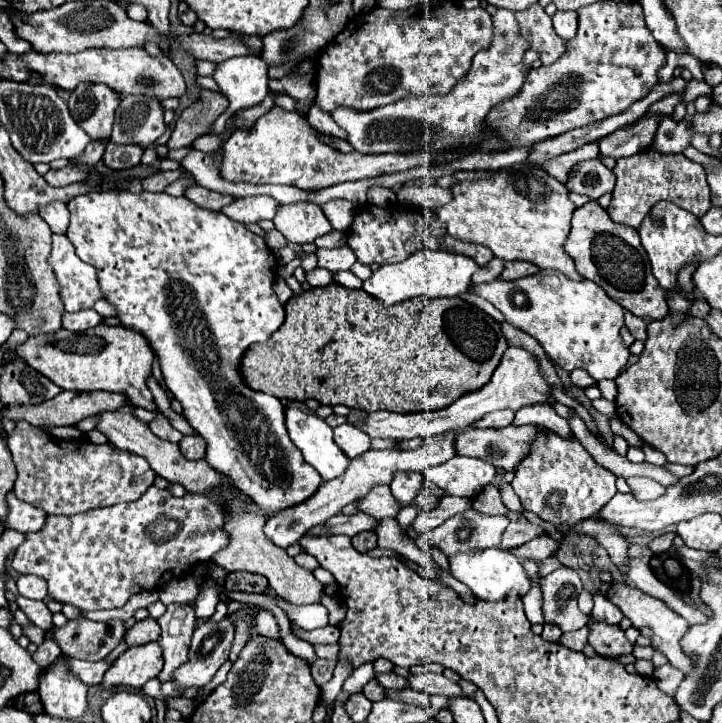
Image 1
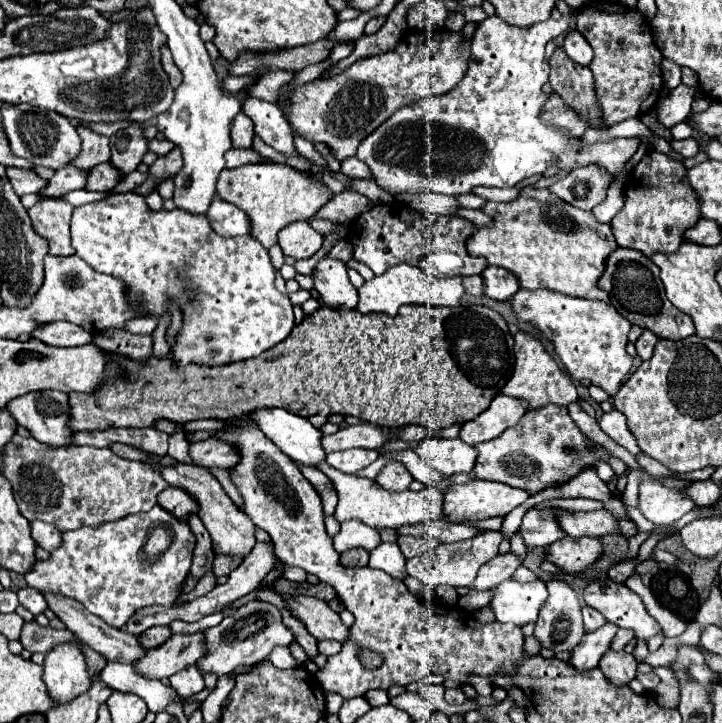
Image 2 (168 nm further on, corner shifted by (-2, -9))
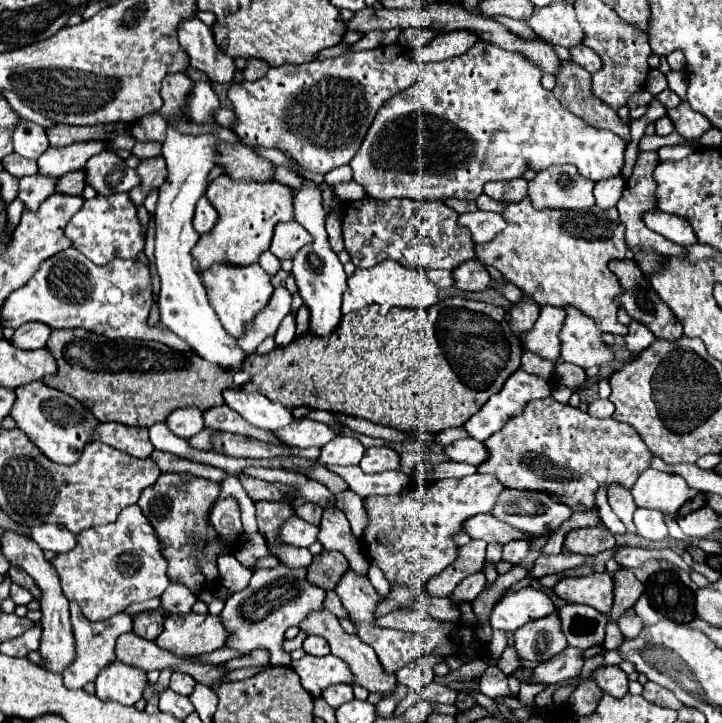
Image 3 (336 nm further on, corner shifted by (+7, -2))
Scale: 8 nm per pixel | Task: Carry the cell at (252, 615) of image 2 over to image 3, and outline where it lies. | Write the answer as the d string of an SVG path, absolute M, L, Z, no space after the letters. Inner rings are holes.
M278 565L276 569L256 569L246 589L232 593L226 599L226 605L220 613L220 621L228 631L228 641L224 643L230 649L240 653L248 653L252 649L264 647L272 653L274 665L288 667L292 663L290 653L282 649L284 633L292 625L300 625L300 621L316 609L322 609L326 591L314 587L306 581L306 569L290 569L286 565Z

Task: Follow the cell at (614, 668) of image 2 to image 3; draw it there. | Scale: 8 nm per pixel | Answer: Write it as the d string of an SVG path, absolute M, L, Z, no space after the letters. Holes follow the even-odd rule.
M602 665L594 669L586 681L594 681L604 693L618 699L628 693L628 675L618 665Z

